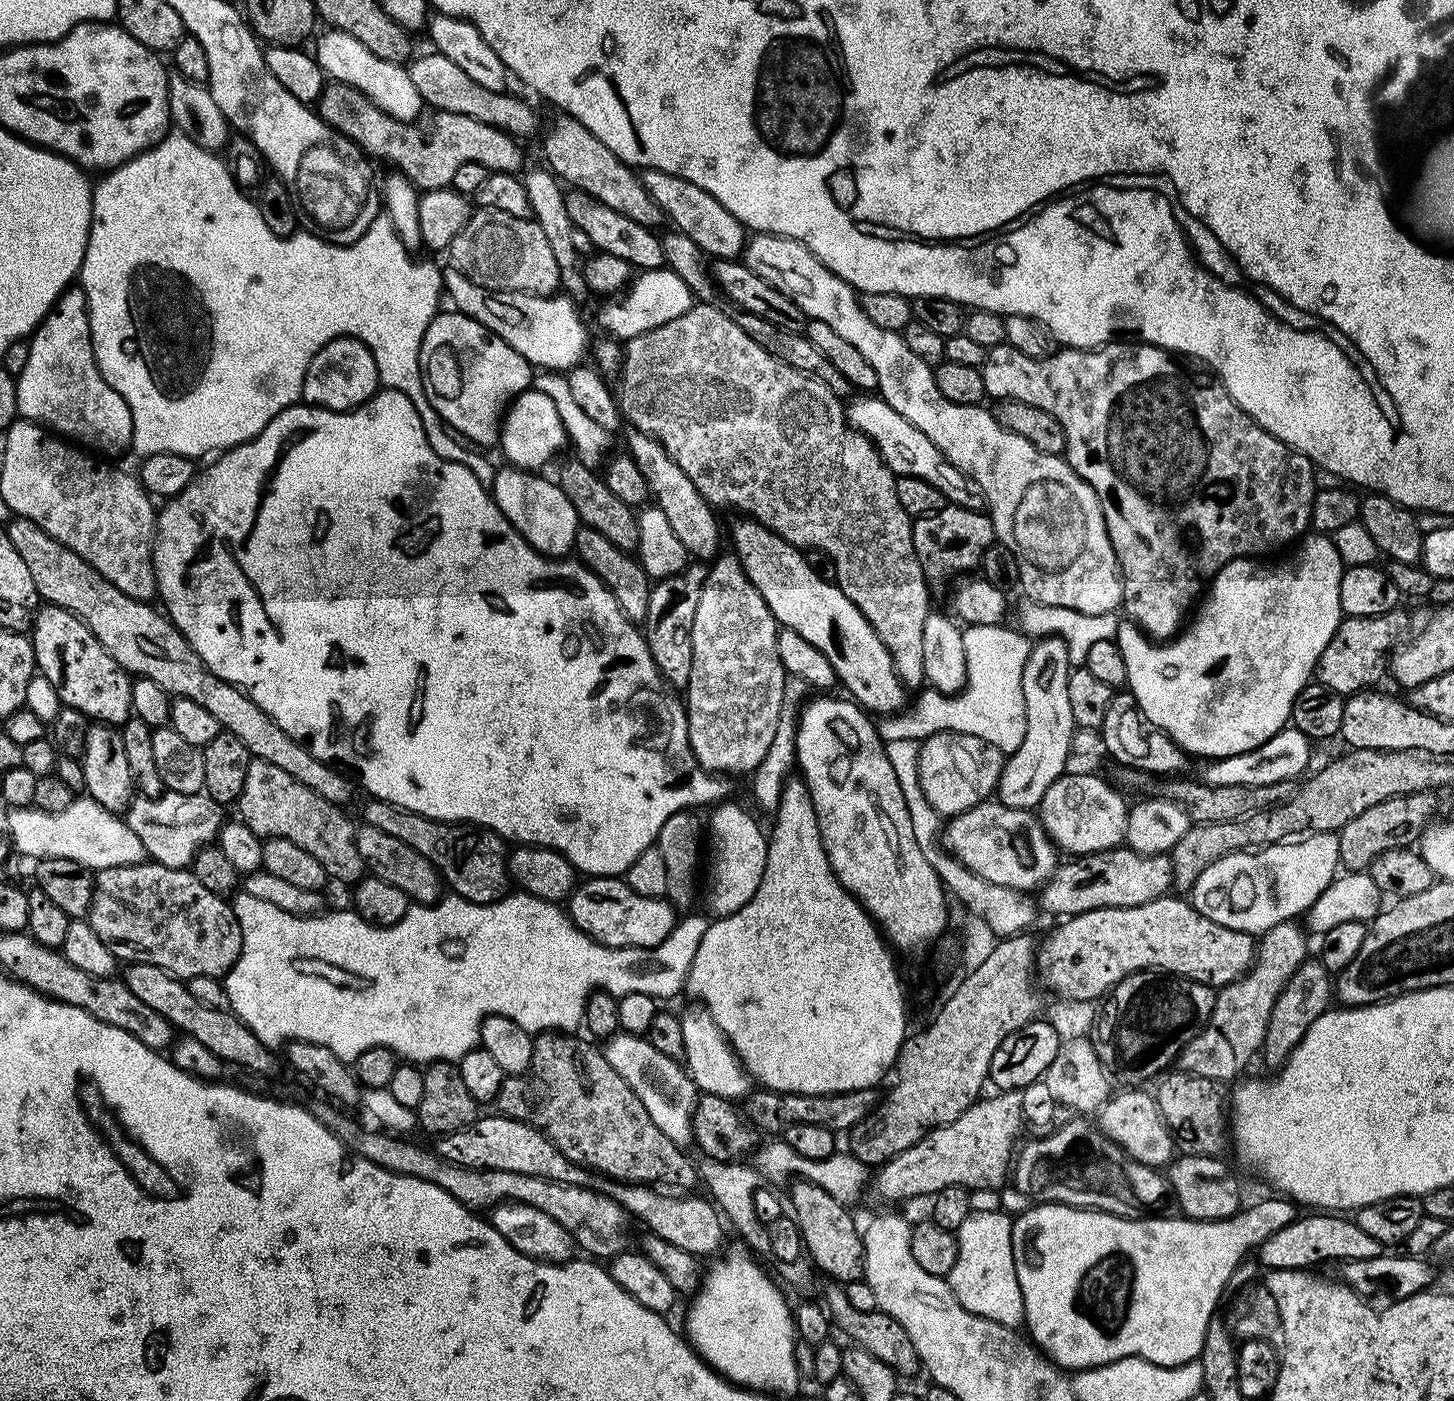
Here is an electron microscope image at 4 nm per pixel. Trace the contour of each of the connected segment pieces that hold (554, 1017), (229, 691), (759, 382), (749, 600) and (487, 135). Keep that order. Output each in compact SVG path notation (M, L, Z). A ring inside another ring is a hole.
M243 890L237 891L235 893L234 899L231 901L232 909L234 914L238 918L238 926L242 930L242 950L238 954L238 958L234 962L234 966L228 973L223 977L222 983L224 985L224 999L226 1001L227 1007L230 1009L232 1015L238 1017L240 1021L243 1022L245 1026L248 1027L257 1038L263 1042L263 1044L269 1046L277 1046L276 1044L283 1045L285 1042L291 1042L293 1040L301 1040L302 1042L314 1042L318 1046L326 1046L326 1050L331 1050L334 1054L338 1054L338 1058L345 1062L351 1062L358 1058L358 1054L362 1054L362 1050L370 1050L374 1046L382 1046L383 1048L389 1048L390 1051L395 1052L397 1057L403 1058L405 1061L411 1062L417 1066L427 1066L437 1062L459 1062L462 1057L471 1048L477 1047L480 1043L480 1024L488 1016L505 1016L510 1018L514 1022L518 1022L518 1026L522 1026L522 1030L533 1034L539 1034L541 1032L566 1032L571 1033L581 1027L582 1021L584 1019L584 1007L588 1001L589 996L597 990L603 990L611 994L614 997L625 996L633 992L634 994L650 994L651 996L657 998L663 998L663 996L676 996L681 991L682 993L686 988L686 973L688 972L690 966L692 965L692 956L698 950L701 938L706 934L708 929L709 921L699 920L696 916L688 916L679 921L677 926L671 934L658 946L653 948L607 948L605 944L600 944L597 940L591 940L588 935L586 935L582 930L578 930L578 926L570 919L567 911L559 903L553 902L551 900L543 900L537 896L529 896L527 894L516 894L520 896L515 896L515 894L509 894L504 897L503 900L496 900L493 904L475 904L469 900L463 900L460 896L455 894L445 895L443 898L436 901L435 904L429 906L426 904L416 904L415 906L409 907L408 912L397 924L391 924L385 928L378 928L376 925L366 922L359 916L354 910L347 910L348 912L331 912L331 910L325 911L323 914L317 914L315 916L295 916L294 914L287 912L286 910L278 910L278 906L270 906L270 902L262 902L259 898L250 898L250 894L246 894Z
M16 516L8 520L6 527L10 534L10 542L14 542L14 550L18 550L22 562L26 562L26 567L30 569L30 578L34 578L34 586L38 590L41 601L47 602L51 607L64 608L74 613L92 631L94 638L102 642L106 654L110 654L110 658L114 658L118 666L122 666L133 677L145 676L150 678L150 682L158 682L158 686L162 686L162 690L166 690L169 697L190 698L190 702L198 702L198 706L206 706L209 714L214 714L214 718L218 718L221 729L234 734L234 738L238 738L242 746L250 750L252 757L262 762L271 762L273 766L286 770L290 778L298 778L302 786L310 786L310 790L326 798L326 802L341 806L347 805L347 800L352 796L352 788L354 789L353 781L339 768L331 768L328 764L318 762L318 758L314 758L310 750L294 742L294 738L290 738L290 734L286 734L282 726L274 722L274 718L270 718L261 708L254 706L254 702L250 702L246 694L239 692L233 684L219 680L204 665L202 658L198 658L190 642L186 642L186 638L172 625L171 620L159 607L151 608L153 606L151 603L136 600L133 596L128 596L122 590L118 590L118 586L114 586L102 574L98 574L94 566L90 566L81 556L74 554L74 550L70 550L65 544L58 542L50 534L46 534L46 530L30 522L30 518Z
M693 303L692 308L686 310L686 314L682 314L682 318L674 318L674 322L666 322L666 326L658 326L654 330L635 336L623 347L623 359L624 385L621 386L620 392L618 388L618 403L627 423L638 431L653 436L665 448L666 454L682 468L683 474L690 478L702 498L714 509L741 508L744 514L766 525L771 532L778 533L795 548L825 552L834 562L835 583L846 594L846 598L850 598L850 602L854 602L854 606L862 610L866 622L874 626L874 634L878 634L882 646L886 646L905 689L919 689L925 683L922 666L922 626L926 626L926 618L930 611L930 584L924 579L918 554L914 554L913 517L908 516L906 510L902 510L902 505L898 503L896 476L880 457L876 445L849 424L845 401L837 396L834 390L830 390L826 382L810 374L802 374L802 370L794 370L794 366L786 366L786 362L774 358L774 354L766 354L766 350L762 350L762 346L758 346L758 342L754 342L754 338L750 338L750 334L746 334L746 330L742 330L742 326L738 326L735 319L731 315L727 316L716 304Z
M719 555L708 568L702 598L698 598L698 610L694 613L694 663L690 666L690 682L686 689L688 741L694 758L709 774L752 774L770 749L779 715L785 708L783 690L786 673L778 658L777 631L778 625L770 606L766 606L762 594L745 574L739 556Z
M325 83L318 101L318 114L328 125L354 141L369 157L377 161L389 160L399 175L420 190L449 187L458 166L466 166L466 162L478 162L478 166L486 166L489 173L513 174L519 173L524 164L524 152L516 145L519 144L517 137L509 136L500 128L478 122L478 118L466 118L466 114L449 112L436 112L429 124L395 120L370 97L349 84Z

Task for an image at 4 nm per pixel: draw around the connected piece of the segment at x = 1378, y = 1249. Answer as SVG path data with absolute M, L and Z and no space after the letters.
M1312 1214L1316 1216L1297 1215L1296 1220L1290 1222L1288 1226L1283 1226L1282 1230L1273 1233L1270 1238L1260 1240L1258 1244L1258 1252L1260 1248L1259 1263L1265 1264L1265 1269L1271 1270L1316 1270L1319 1264L1328 1264L1331 1260L1340 1260L1339 1262L1347 1262L1349 1260L1365 1260L1366 1258L1378 1258L1382 1254L1382 1246L1378 1242L1378 1238L1370 1238L1370 1234L1366 1234L1366 1230L1362 1230L1362 1226L1358 1226L1355 1219L1346 1217L1344 1214Z

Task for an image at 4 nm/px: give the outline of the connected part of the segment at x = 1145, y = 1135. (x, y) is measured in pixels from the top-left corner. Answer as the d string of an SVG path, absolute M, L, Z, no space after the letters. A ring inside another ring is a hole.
M1132 1086L1127 1090L1129 1092L1117 1091L1104 1101L1098 1112L1098 1127L1133 1160L1157 1170L1163 1169L1174 1159L1172 1132L1166 1126L1151 1091L1143 1092L1145 1089L1140 1086Z

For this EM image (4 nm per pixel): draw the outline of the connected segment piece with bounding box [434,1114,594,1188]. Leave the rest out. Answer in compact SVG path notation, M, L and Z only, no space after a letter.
M491 1114L492 1116L477 1115L470 1126L458 1130L454 1134L446 1134L435 1141L434 1151L442 1159L451 1164L467 1168L489 1168L490 1170L510 1170L514 1174L534 1174L534 1178L557 1180L567 1184L581 1184L583 1188L593 1187L593 1173L589 1169L570 1162L554 1146L549 1136L538 1131L526 1122L518 1122L509 1116Z

